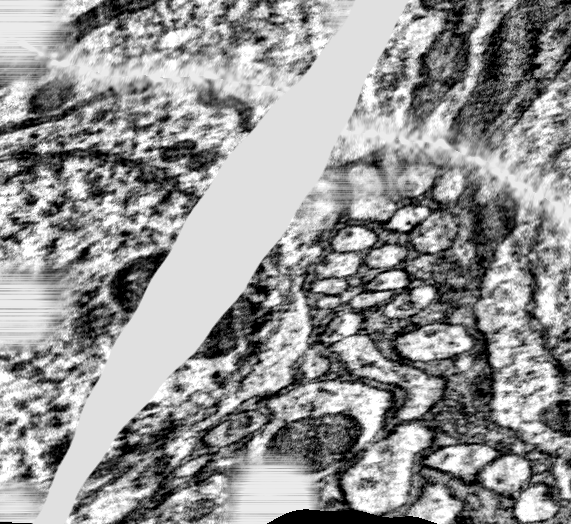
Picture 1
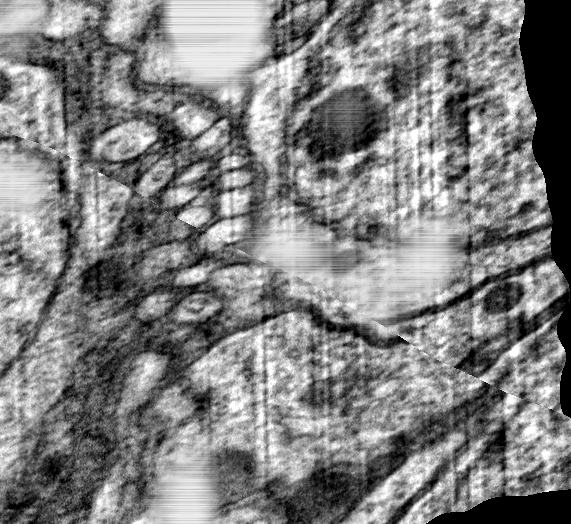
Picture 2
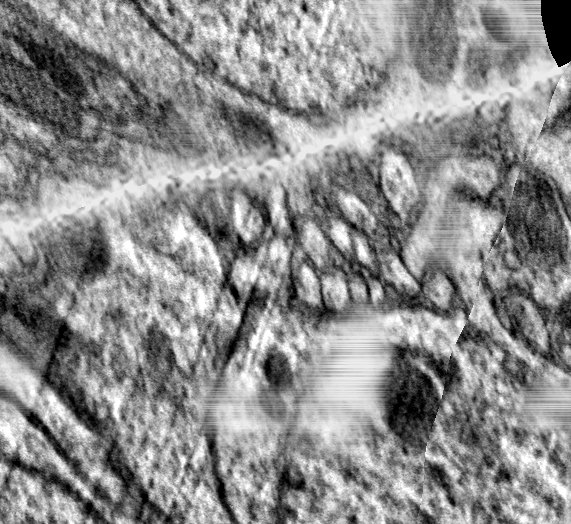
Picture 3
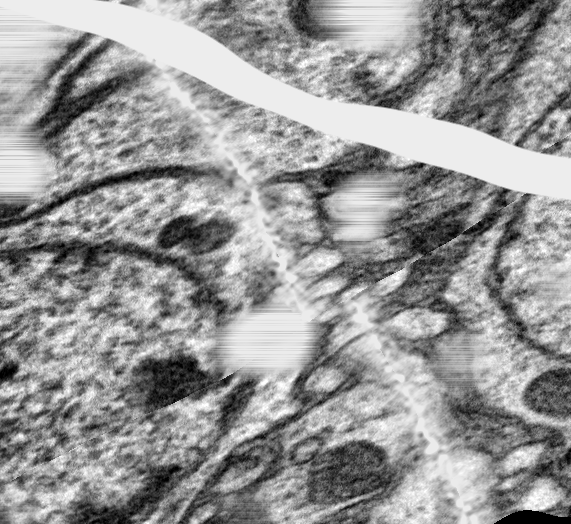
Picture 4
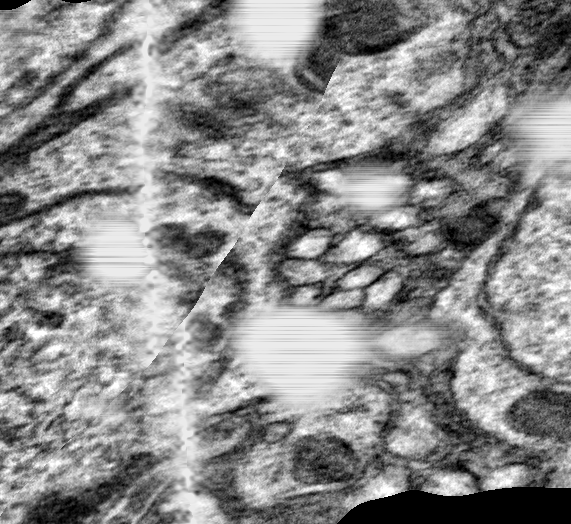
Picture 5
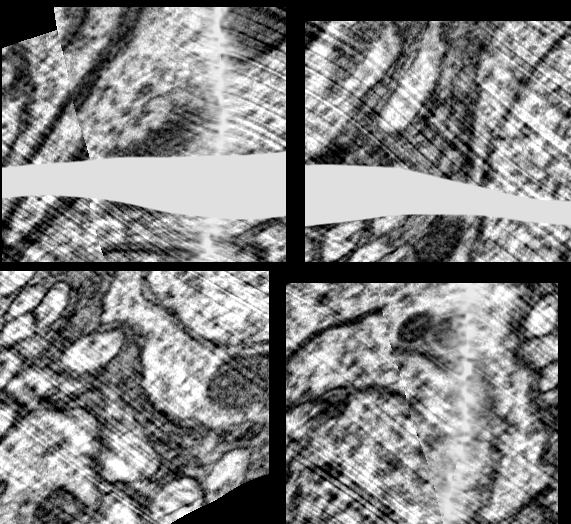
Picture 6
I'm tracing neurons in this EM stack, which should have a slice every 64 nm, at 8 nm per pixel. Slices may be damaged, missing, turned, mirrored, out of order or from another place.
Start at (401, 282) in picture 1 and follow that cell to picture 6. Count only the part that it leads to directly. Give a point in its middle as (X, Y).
(28, 299)

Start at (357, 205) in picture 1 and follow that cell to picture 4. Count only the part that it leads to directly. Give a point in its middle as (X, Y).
(296, 212)

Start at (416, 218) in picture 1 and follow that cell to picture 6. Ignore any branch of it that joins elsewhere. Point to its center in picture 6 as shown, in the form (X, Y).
(373, 250)

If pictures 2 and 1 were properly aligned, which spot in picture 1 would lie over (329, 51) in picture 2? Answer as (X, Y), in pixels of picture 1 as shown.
(219, 393)

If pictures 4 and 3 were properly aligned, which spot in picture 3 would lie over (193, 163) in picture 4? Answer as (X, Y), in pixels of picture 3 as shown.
(203, 386)

